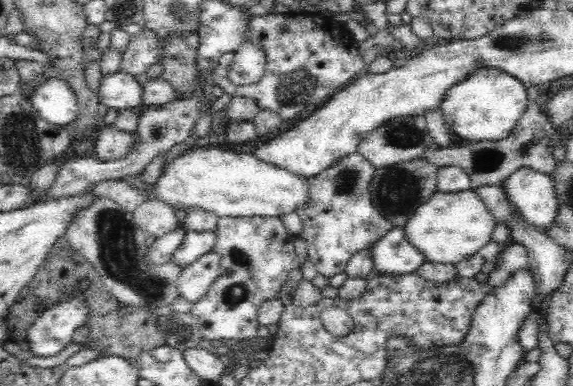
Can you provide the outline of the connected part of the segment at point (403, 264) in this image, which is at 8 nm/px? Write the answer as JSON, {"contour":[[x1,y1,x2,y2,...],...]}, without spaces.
{"contour":[[393,227,371,246,378,274,411,274,427,262,425,255,408,241,403,228]]}

